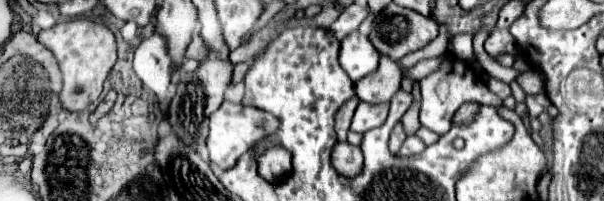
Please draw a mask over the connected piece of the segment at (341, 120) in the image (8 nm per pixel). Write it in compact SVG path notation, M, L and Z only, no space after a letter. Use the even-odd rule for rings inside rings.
M350 98L348 102L346 102L346 106L342 106L340 110L338 110L338 114L336 114L336 134L338 134L338 142L346 142L346 134L348 134L348 130L350 130L350 120L352 120L352 116L354 116L354 110L356 110L356 106L360 104L362 100L360 98Z

